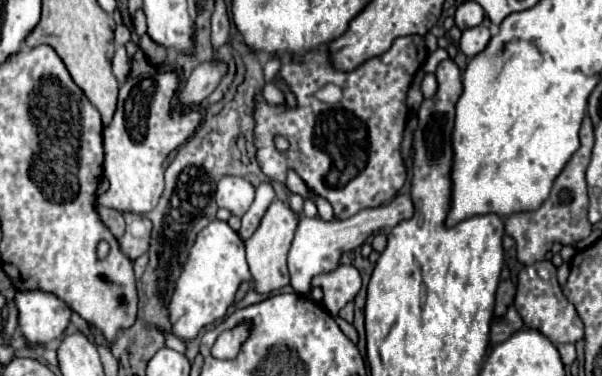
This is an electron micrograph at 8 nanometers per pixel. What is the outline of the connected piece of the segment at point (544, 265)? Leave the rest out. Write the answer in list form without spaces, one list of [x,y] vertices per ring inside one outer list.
[[[547,260],[535,262],[533,266],[523,266],[519,270],[515,308],[521,314],[527,328],[541,332],[553,344],[559,344],[559,342],[575,344],[577,340],[583,338],[583,322],[575,312],[573,304],[561,292],[561,286],[557,282],[557,268]]]

